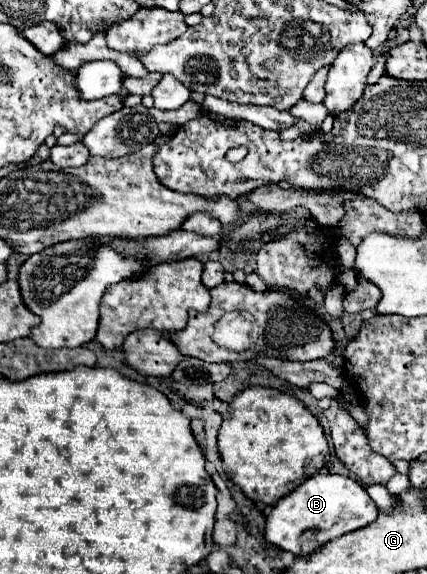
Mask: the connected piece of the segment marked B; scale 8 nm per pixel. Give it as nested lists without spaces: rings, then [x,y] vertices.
[[[318,472],[272,508],[272,512],[266,516],[264,538],[268,544],[280,550],[292,552],[294,556],[306,556],[332,538],[368,526],[376,520],[376,516],[378,506],[356,480],[330,472]]]

